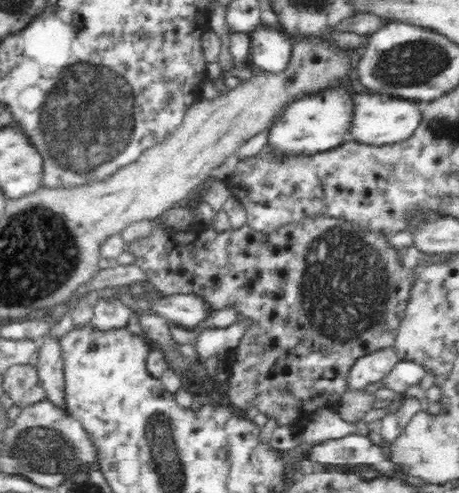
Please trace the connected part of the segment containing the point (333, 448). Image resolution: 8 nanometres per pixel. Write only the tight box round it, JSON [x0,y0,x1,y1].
[304,435,400,476]

